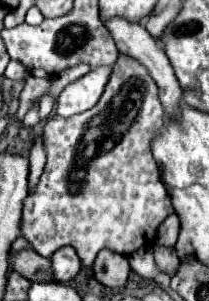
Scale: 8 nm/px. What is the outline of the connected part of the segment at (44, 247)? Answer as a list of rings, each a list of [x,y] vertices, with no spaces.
[[[119,55],[113,67],[111,79],[101,95],[99,103],[79,115],[63,119],[51,115],[43,127],[43,145],[47,153],[47,165],[39,179],[35,193],[25,199],[23,207],[23,237],[29,239],[31,249],[43,257],[51,257],[57,249],[71,245],[83,265],[91,267],[101,249],[111,249],[121,255],[153,245],[159,223],[173,213],[171,197],[161,181],[159,167],[151,155],[149,141],[163,123],[163,105],[159,101],[159,89],[149,77],[147,69],[135,59]]]

